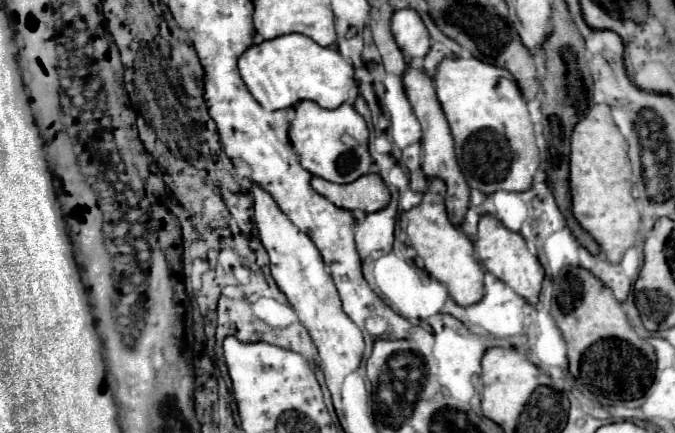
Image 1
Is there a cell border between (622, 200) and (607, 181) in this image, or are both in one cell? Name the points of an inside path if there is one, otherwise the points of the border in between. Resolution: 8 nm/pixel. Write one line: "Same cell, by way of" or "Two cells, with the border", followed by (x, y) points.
Same cell, by way of (611, 195)

